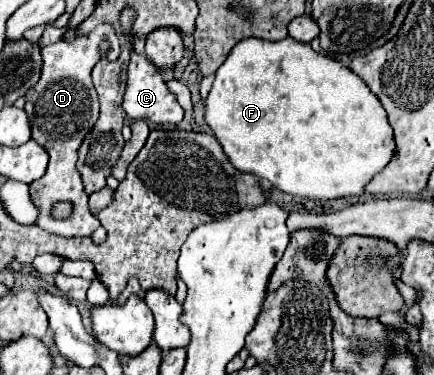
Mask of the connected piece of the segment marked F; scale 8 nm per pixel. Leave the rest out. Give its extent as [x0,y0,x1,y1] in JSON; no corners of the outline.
[206,37,396,199]

